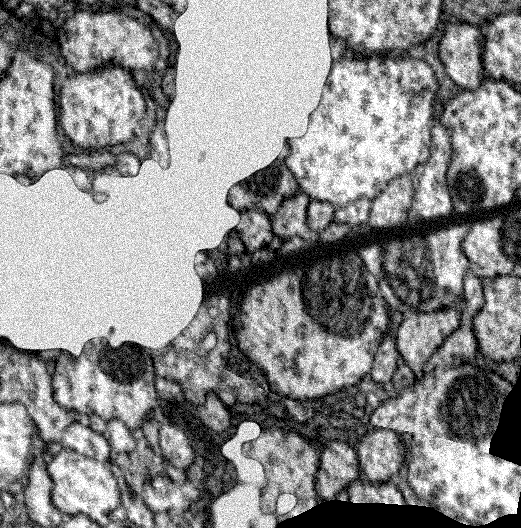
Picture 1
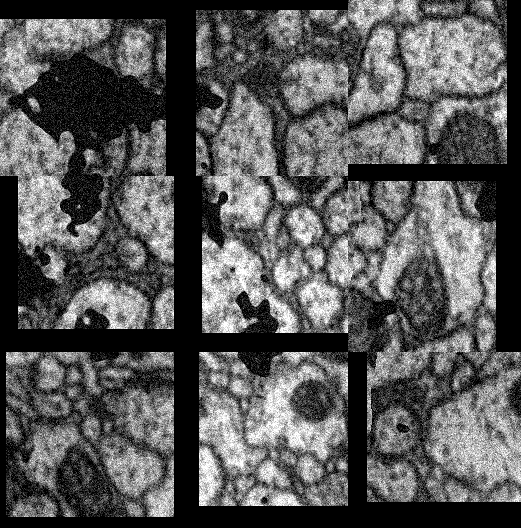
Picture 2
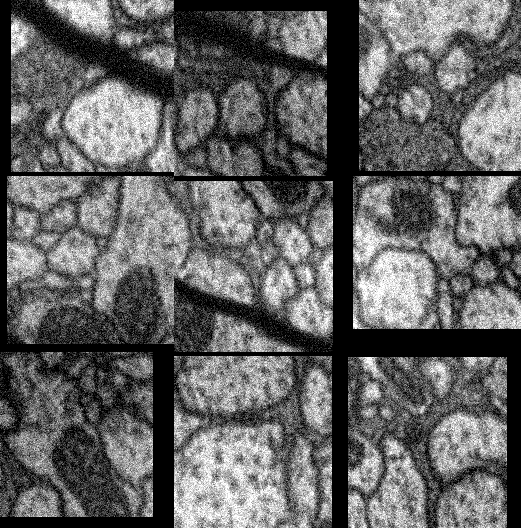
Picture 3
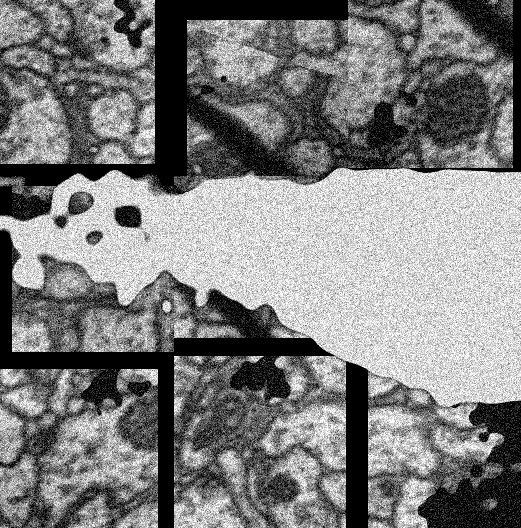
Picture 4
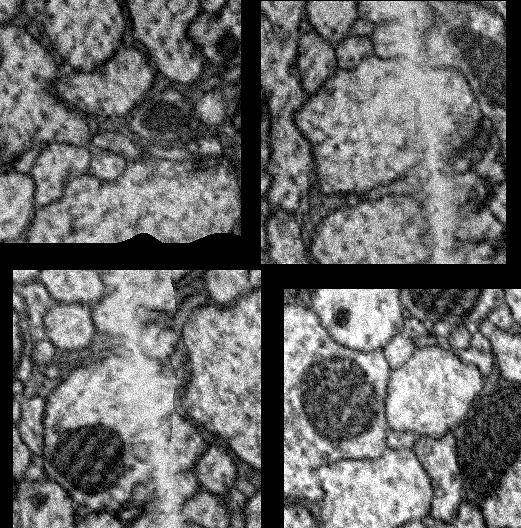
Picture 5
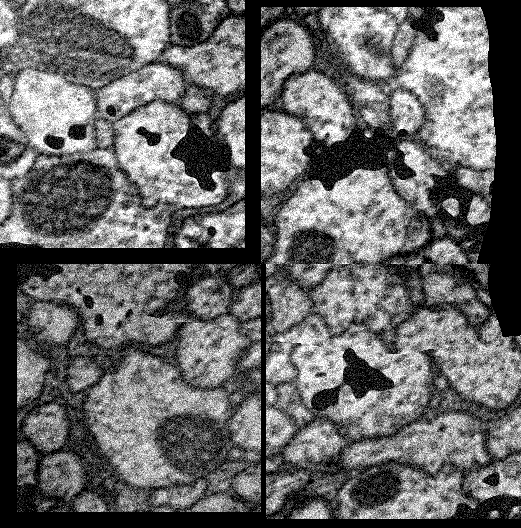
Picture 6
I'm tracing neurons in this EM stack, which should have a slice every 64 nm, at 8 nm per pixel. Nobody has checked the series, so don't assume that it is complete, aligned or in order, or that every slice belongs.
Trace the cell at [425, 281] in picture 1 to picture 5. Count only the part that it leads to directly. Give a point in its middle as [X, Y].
[38, 526]

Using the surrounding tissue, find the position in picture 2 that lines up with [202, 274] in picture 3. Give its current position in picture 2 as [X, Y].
[212, 252]

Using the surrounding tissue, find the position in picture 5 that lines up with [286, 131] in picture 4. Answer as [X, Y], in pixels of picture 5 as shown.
[208, 303]

